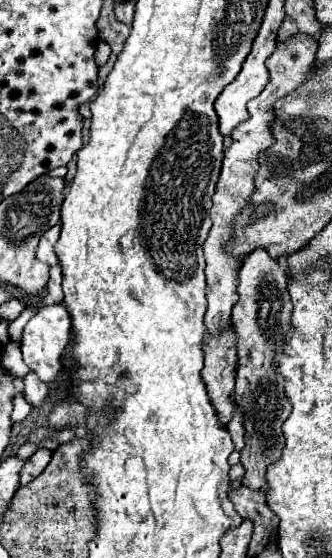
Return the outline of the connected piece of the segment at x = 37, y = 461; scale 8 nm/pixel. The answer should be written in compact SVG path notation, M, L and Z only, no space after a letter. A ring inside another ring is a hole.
M38 449L38 451L24 463L24 467L22 467L22 471L20 471L20 485L28 485L36 475L40 475L40 473L44 471L44 467L48 465L50 457L52 457L52 451L48 451L48 449Z

